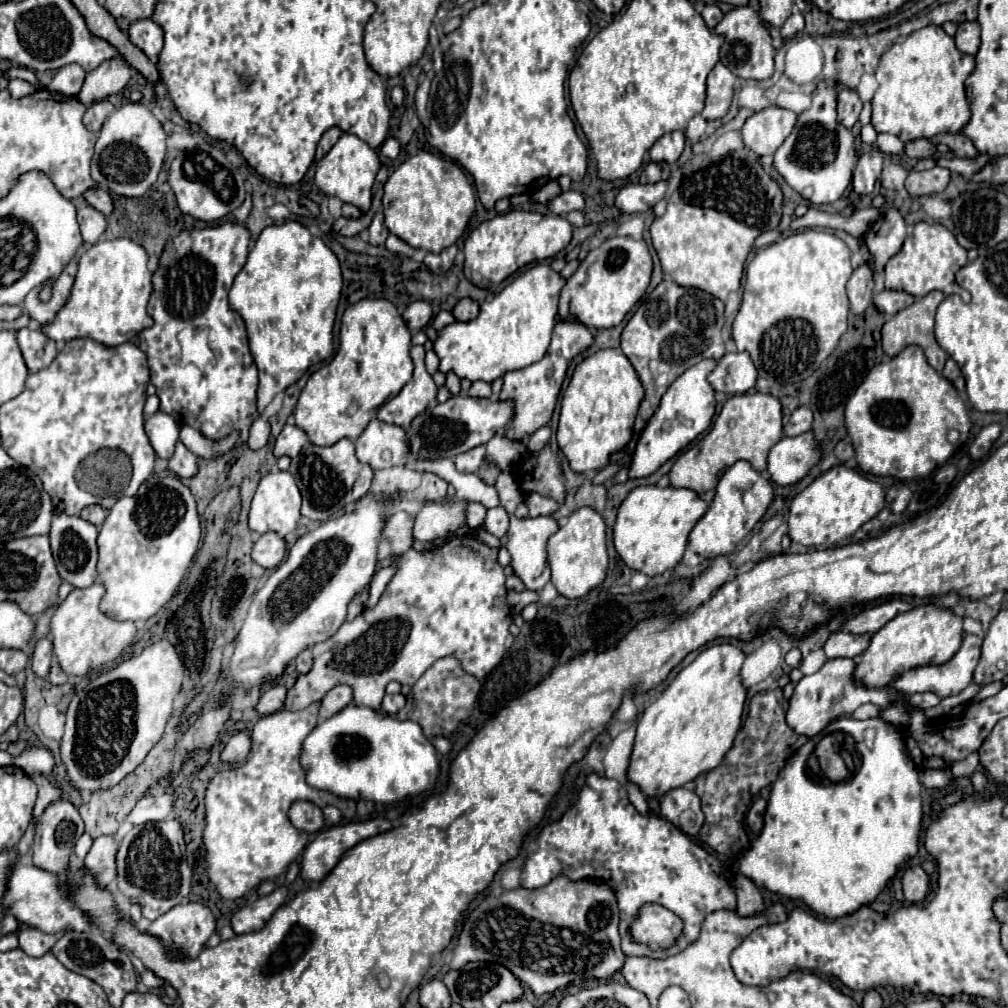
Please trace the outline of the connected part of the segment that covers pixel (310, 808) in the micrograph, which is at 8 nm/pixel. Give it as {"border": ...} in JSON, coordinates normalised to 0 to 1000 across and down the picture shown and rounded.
{"border":[[[294,795],[286,807],[290,818],[304,826],[315,826],[321,820],[319,803],[310,799],[308,795]]]}

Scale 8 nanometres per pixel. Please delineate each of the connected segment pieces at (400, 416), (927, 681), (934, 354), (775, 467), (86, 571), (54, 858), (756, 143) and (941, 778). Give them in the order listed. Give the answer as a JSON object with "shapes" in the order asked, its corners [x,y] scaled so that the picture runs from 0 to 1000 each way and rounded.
{"shapes":[[[[411,342],[407,346],[407,354],[411,358],[411,374],[405,378],[399,388],[383,398],[375,406],[375,416],[389,422],[407,422],[409,416],[425,406],[425,402],[433,396],[435,384],[429,378],[427,370],[421,364],[421,344]]],[[[956,630],[956,636],[954,636],[954,642],[950,644],[950,648],[935,658],[935,660],[919,660],[919,662],[907,662],[907,664],[901,664],[897,668],[893,668],[885,678],[883,682],[895,689],[907,689],[907,688],[915,688],[915,686],[925,686],[929,688],[931,691],[940,691],[940,689],[950,689],[954,684],[958,684],[962,678],[964,678],[964,668],[968,664],[968,656],[972,654],[972,642],[974,642],[974,634],[968,632],[968,630]]],[[[925,289],[919,295],[909,297],[903,305],[895,307],[893,311],[889,311],[883,318],[879,318],[879,322],[875,324],[875,346],[877,346],[877,350],[881,354],[889,354],[897,344],[901,344],[901,342],[913,342],[917,346],[917,352],[921,354],[921,360],[931,370],[935,370],[940,352],[938,352],[938,348],[927,336],[927,313],[929,313],[929,307],[931,307],[931,303],[933,303],[935,297],[937,297],[935,289]]],[[[808,430],[774,436],[762,449],[762,469],[772,481],[788,481],[815,457]]],[[[54,511],[52,515],[52,527],[50,527],[50,543],[56,555],[56,564],[62,576],[69,578],[71,582],[89,582],[95,576],[95,557],[97,557],[97,541],[95,541],[97,525],[79,515],[79,513],[69,513],[69,511]]],[[[69,795],[52,797],[44,805],[44,809],[36,820],[36,830],[34,830],[34,838],[32,838],[32,856],[54,868],[67,866],[67,856],[73,846],[73,838],[81,826],[83,826],[83,816],[79,813],[77,803]]],[[[760,106],[740,118],[736,126],[738,144],[750,154],[768,154],[790,124],[790,112],[776,106]]],[[[919,763],[919,765],[915,765],[913,767],[913,775],[915,775],[915,779],[917,781],[927,781],[927,783],[931,783],[931,781],[937,781],[938,777],[942,777],[942,765],[938,765],[938,763]]]]}

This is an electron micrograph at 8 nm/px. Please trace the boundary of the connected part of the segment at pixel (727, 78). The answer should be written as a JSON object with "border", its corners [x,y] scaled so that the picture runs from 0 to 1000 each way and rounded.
{"border":[[[712,63],[704,74],[702,74],[702,90],[700,90],[700,106],[694,112],[700,120],[714,118],[722,112],[726,94],[728,94],[728,80],[730,76],[716,64]]]}

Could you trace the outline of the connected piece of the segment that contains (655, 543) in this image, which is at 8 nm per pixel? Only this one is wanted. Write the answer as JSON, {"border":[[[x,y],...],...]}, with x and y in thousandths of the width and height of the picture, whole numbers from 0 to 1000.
{"border":[[[653,481],[631,483],[623,489],[613,505],[609,521],[611,547],[625,564],[637,566],[645,572],[657,570],[675,559],[683,539],[683,529],[700,509],[700,505],[702,501],[685,485],[657,485]]]}

